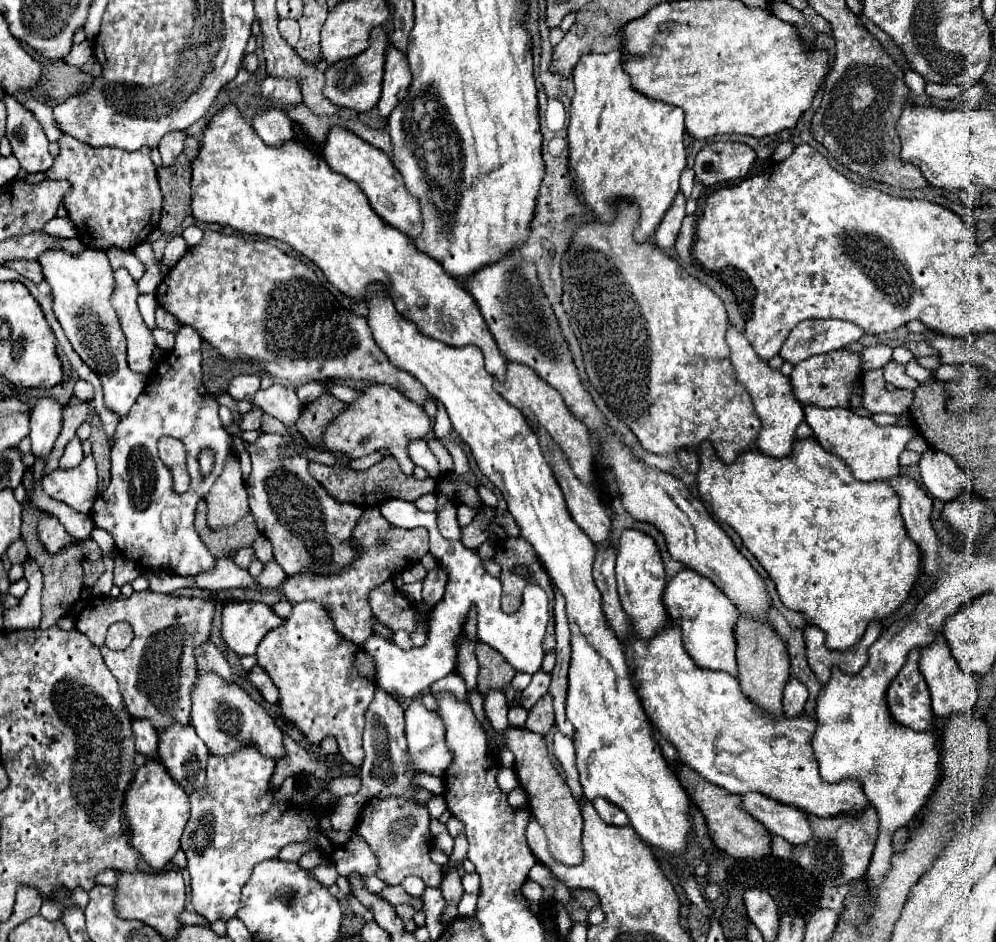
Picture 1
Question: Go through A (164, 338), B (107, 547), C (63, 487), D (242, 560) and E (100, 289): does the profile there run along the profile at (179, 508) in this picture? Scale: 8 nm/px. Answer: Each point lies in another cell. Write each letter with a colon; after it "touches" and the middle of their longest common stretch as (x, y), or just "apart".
A: touches (173, 345)
B: touches (110, 534)
C: touches (92, 504)
D: apart
E: touches (137, 398)

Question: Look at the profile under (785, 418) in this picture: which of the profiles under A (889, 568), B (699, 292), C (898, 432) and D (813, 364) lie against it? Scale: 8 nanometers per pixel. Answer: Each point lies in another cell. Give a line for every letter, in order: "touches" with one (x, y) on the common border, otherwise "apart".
A: touches (776, 457)
B: touches (743, 385)
C: touches (803, 413)
D: touches (793, 393)

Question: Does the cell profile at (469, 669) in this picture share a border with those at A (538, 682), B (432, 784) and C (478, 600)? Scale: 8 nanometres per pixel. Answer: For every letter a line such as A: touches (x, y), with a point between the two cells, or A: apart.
A: apart
B: apart
C: touches (456, 652)

